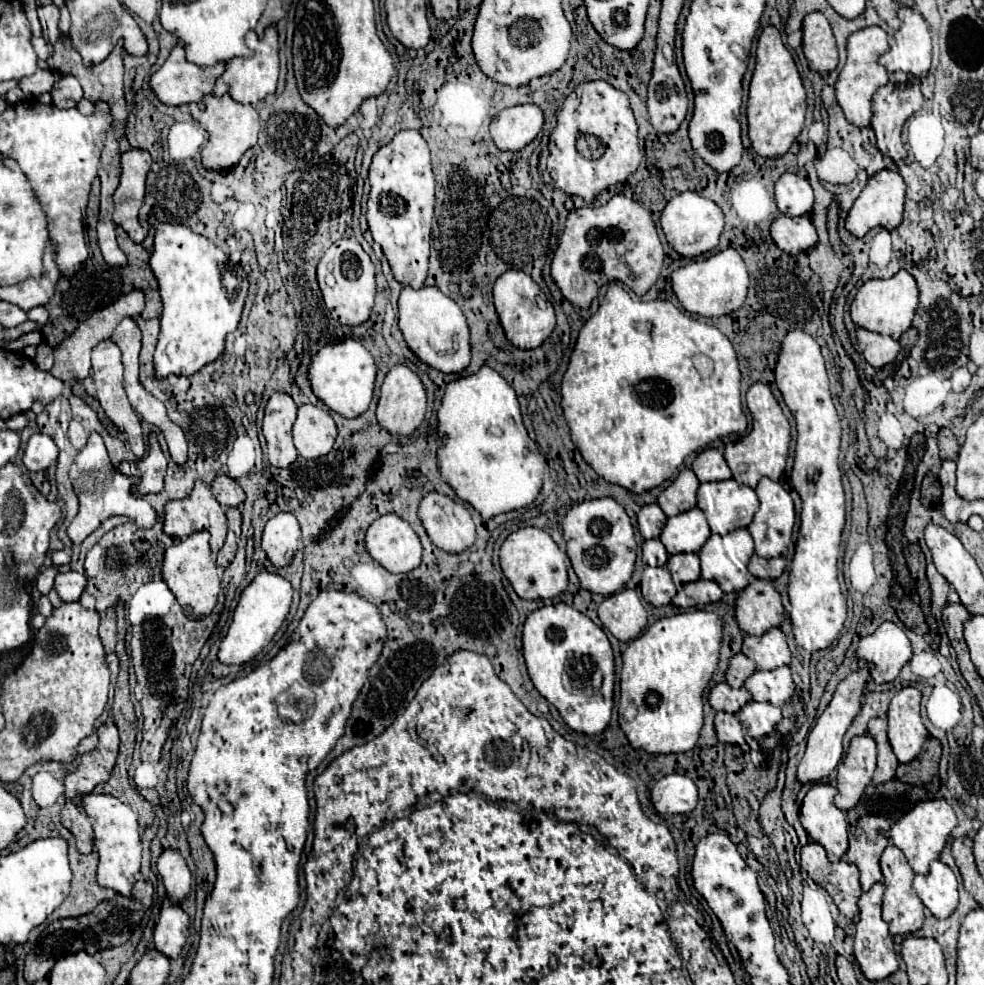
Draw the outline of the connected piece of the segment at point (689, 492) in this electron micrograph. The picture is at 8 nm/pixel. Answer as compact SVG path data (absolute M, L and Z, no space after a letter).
M682 469L678 477L660 493L658 505L666 513L666 517L674 517L684 513L696 505L696 491L700 481L696 479L692 469Z

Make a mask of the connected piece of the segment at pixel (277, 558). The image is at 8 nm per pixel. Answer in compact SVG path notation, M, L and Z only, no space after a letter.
M278 513L266 523L262 549L276 567L286 567L300 545L300 525L292 513Z

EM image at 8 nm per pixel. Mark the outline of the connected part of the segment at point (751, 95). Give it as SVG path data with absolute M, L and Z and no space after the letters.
M766 25L758 37L756 67L752 73L746 107L752 149L760 157L784 155L802 131L804 113L806 113L806 91L802 87L794 59L790 51L784 47L780 31L774 25Z

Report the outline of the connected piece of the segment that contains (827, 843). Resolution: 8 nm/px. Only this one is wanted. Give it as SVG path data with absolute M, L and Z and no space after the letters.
M812 785L800 809L800 823L808 831L808 835L826 849L828 859L832 863L838 863L848 849L849 832L844 813L832 803L834 795L836 787L832 785Z

